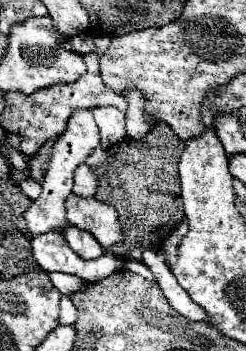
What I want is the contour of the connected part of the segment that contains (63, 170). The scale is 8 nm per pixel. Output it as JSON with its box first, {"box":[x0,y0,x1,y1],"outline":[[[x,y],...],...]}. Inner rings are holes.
{"box":[25,109,99,235],"outline":[[[73,109],[65,133],[53,145],[51,161],[49,161],[47,175],[43,181],[43,193],[39,199],[35,199],[31,203],[31,207],[25,213],[27,227],[33,235],[47,233],[55,227],[67,227],[69,225],[67,215],[65,215],[65,199],[71,195],[71,189],[73,189],[73,173],[81,163],[85,163],[85,159],[91,155],[95,145],[99,145],[99,129],[97,129],[97,123],[93,119],[91,109]]]}

